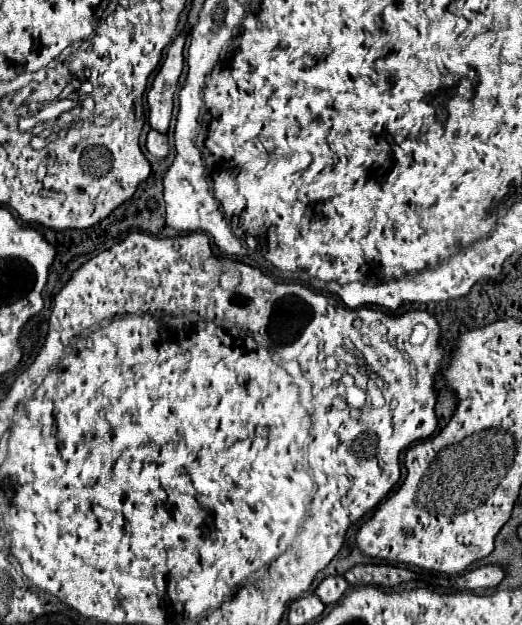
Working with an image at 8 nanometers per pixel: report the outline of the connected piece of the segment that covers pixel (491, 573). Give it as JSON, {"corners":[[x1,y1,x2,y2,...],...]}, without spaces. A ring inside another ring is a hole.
{"corners":[[483,565,473,571,467,571,463,575,463,583,465,583,465,589,487,589,487,587,497,587,503,577,505,577,503,567]]}

